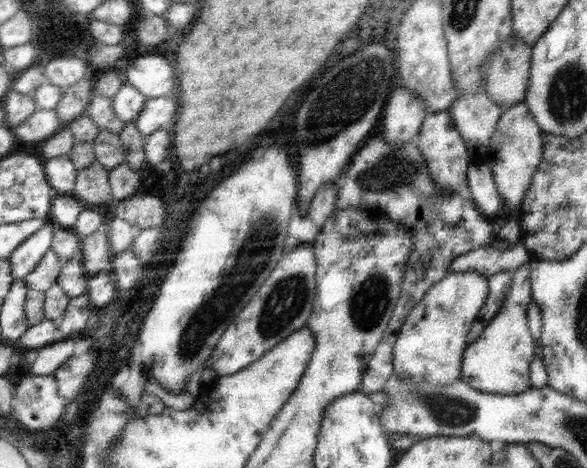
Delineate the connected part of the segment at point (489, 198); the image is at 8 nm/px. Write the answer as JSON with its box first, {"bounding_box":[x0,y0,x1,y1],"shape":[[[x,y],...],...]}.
{"bounding_box":[467,159,502,219],"shape":[[[487,159],[482,162],[469,162],[467,180],[471,193],[470,199],[475,203],[477,210],[488,219],[494,217],[494,213],[502,207],[502,200]]]}

